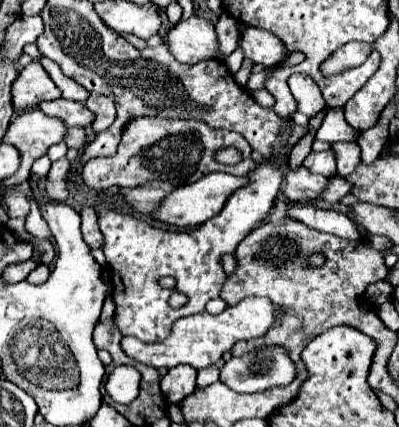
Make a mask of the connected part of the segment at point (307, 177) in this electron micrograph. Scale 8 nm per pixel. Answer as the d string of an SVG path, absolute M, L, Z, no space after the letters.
M303 167L299 171L289 171L289 175L285 177L283 191L291 201L297 201L297 199L315 199L315 201L319 201L321 191L327 187L327 183L329 183L327 177L305 171L305 167Z

